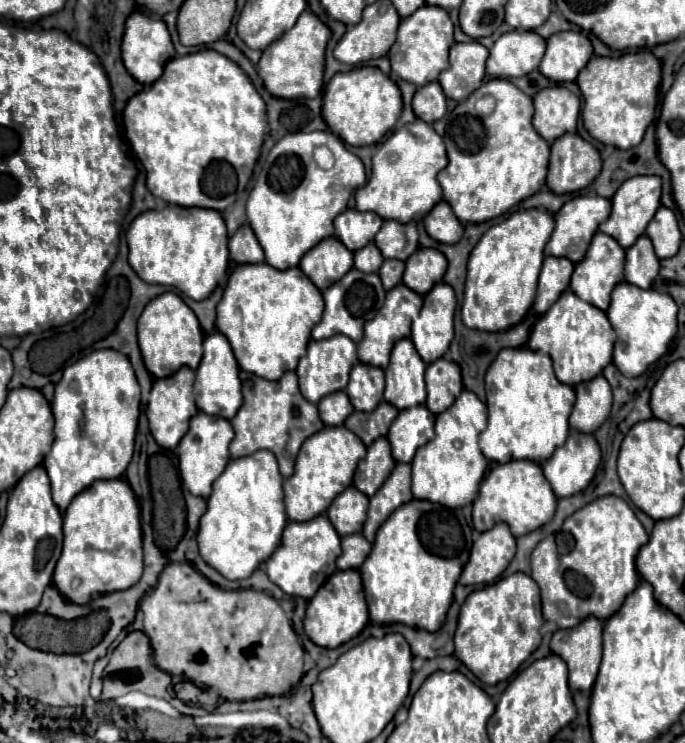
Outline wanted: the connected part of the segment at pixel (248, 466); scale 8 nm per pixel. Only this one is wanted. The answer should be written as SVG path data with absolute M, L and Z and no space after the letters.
M258 450L252 456L230 460L222 476L214 482L208 510L200 518L200 556L228 580L248 578L262 562L266 562L266 556L278 548L286 524L282 474L276 456L270 450Z

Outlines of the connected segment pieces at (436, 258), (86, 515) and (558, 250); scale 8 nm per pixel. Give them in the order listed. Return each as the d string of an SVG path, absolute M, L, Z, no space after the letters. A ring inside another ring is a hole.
M418 248L406 260L406 272L404 272L402 282L410 290L424 296L426 292L430 292L430 288L434 284L438 284L442 280L446 268L448 268L448 262L442 256L442 252L438 252L434 248Z
M96 480L64 512L64 548L54 570L58 592L72 604L88 604L96 594L134 586L142 576L140 510L126 480Z
M576 196L576 198L572 198L556 214L556 228L552 232L550 242L546 244L546 256L568 258L568 248L572 244L576 244L578 250L576 250L574 258L580 258L586 252L586 248L590 246L594 232L598 230L602 220L606 220L606 216L610 216L610 200L608 198L602 198L602 196Z

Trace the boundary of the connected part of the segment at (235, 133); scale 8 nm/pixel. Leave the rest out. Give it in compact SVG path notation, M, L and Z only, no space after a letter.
M200 50L170 60L162 78L128 100L124 128L138 162L146 170L146 186L156 198L184 208L198 206L224 212L246 188L260 156L266 134L266 104L236 62L214 50Z

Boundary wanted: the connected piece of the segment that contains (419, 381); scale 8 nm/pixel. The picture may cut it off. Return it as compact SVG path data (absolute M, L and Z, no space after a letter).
M408 338L400 340L392 350L390 366L384 370L386 402L394 404L398 410L412 408L414 404L424 404L424 370L426 364L418 356L414 344Z

